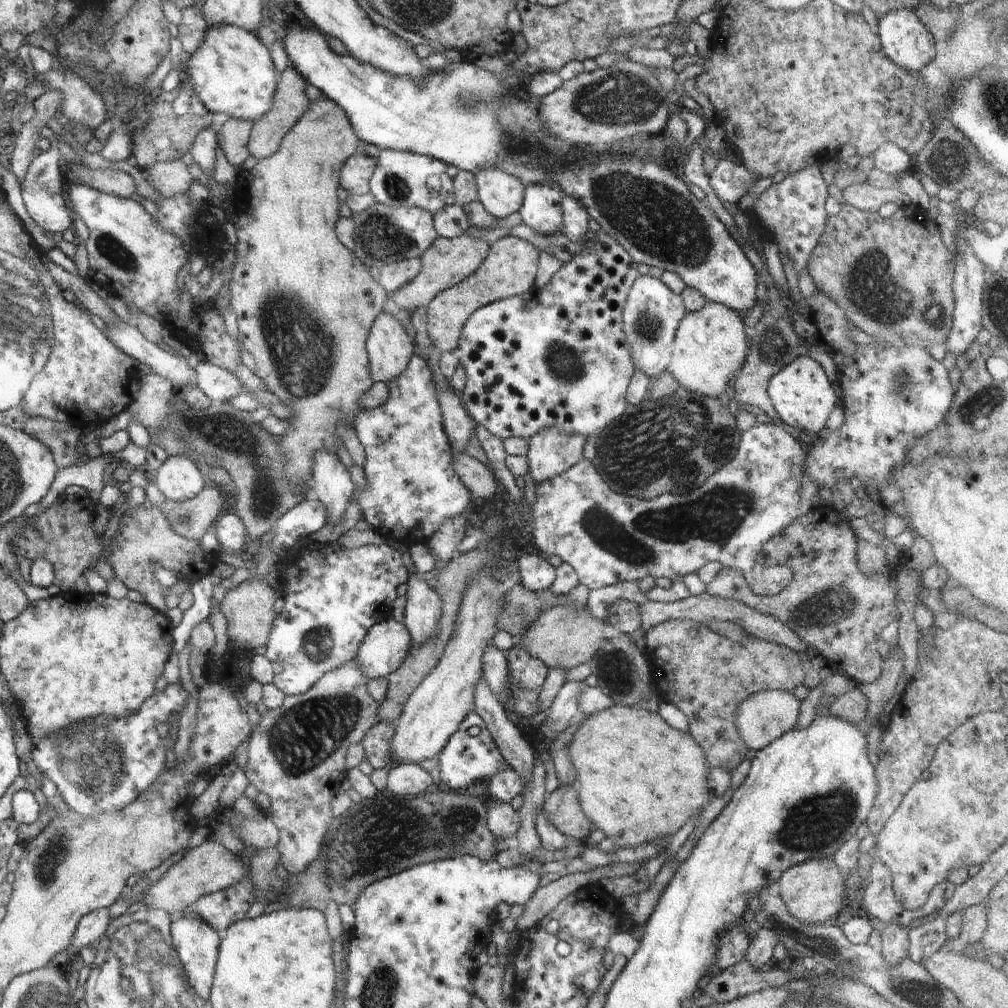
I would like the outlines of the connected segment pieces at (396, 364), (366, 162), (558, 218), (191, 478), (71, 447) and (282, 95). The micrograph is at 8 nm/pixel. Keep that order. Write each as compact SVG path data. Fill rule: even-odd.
M382 312L374 320L366 341L370 376L374 382L394 383L414 354L413 340L398 318Z
M359 140L354 154L348 157L340 170L340 189L363 195L369 192L369 180L376 170L381 148Z
M525 184L520 216L524 224L540 234L554 234L561 230L564 193L553 184Z
M170 455L164 463L152 473L150 476L156 479L155 485L158 490L164 494L164 496L174 502L180 502L185 500L190 500L204 488L206 479L202 476L198 466L191 459L191 457Z
M28 418L22 430L30 436L37 437L46 448L53 453L58 468L68 468L80 461L78 441L82 438L82 430L67 419L54 421L47 418Z
M288 65L286 70L277 76L276 90L272 98L272 108L255 121L250 138L248 140L248 152L258 160L268 158L274 154L282 142L284 135L298 120L300 116L308 110L311 100L306 96L307 80L296 72L292 65Z

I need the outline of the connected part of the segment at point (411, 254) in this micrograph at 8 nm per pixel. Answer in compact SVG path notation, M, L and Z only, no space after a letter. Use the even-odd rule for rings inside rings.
M375 202L370 208L366 208L366 210L358 212L358 214L353 214L351 219L355 228L355 255L368 268L374 266L379 269L382 268L383 264L390 264L402 259L419 258L425 250L430 248L430 245L437 237L437 232L433 225L433 214L421 208L390 208Z

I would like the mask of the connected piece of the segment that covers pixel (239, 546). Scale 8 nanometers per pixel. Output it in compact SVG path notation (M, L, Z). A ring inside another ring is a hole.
M225 514L212 527L222 551L244 553L248 548L246 528L236 514Z

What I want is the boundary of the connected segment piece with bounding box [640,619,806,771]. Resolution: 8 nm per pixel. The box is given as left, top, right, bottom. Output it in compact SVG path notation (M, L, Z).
M693 619L668 620L654 626L644 633L640 644L649 666L650 684L656 688L662 701L674 704L682 710L688 721L690 736L704 750L704 758L708 766L712 768L722 767L733 771L750 754L746 742L740 738L740 732L736 728L738 707L746 698L768 689L792 692L794 688L798 689L806 678L802 669L804 656L799 652L751 635L747 635L740 642L734 642L716 634L704 623L698 623Z

